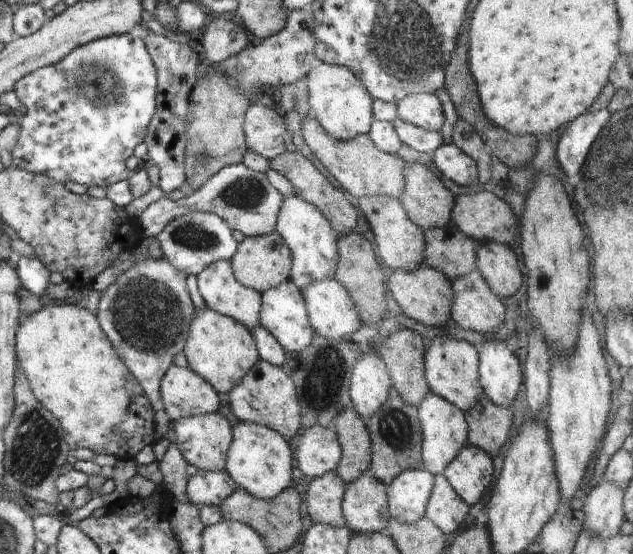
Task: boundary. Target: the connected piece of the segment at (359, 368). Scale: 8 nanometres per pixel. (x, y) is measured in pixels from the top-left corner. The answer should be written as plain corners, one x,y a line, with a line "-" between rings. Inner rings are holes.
362,353
354,362
350,378
352,409
365,421
388,399
392,386
379,354

